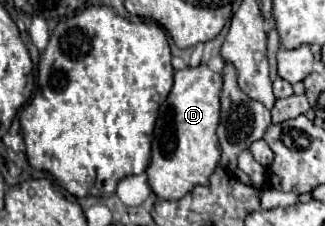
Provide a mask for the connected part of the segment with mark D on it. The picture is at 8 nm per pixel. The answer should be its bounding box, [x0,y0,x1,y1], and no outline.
[147,64,223,200]

